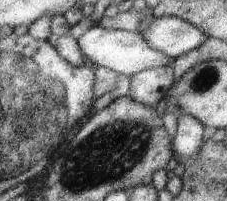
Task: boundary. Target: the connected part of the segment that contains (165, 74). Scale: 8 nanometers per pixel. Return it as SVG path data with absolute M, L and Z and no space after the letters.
M170 65L147 68L128 78L128 96L134 101L154 108L166 90L173 85L173 69Z

